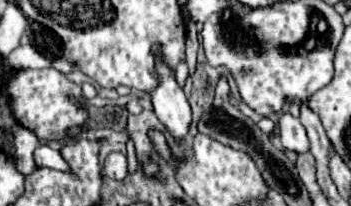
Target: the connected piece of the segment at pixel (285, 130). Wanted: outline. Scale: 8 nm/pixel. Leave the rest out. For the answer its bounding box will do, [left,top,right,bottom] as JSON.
[279,112,309,152]

